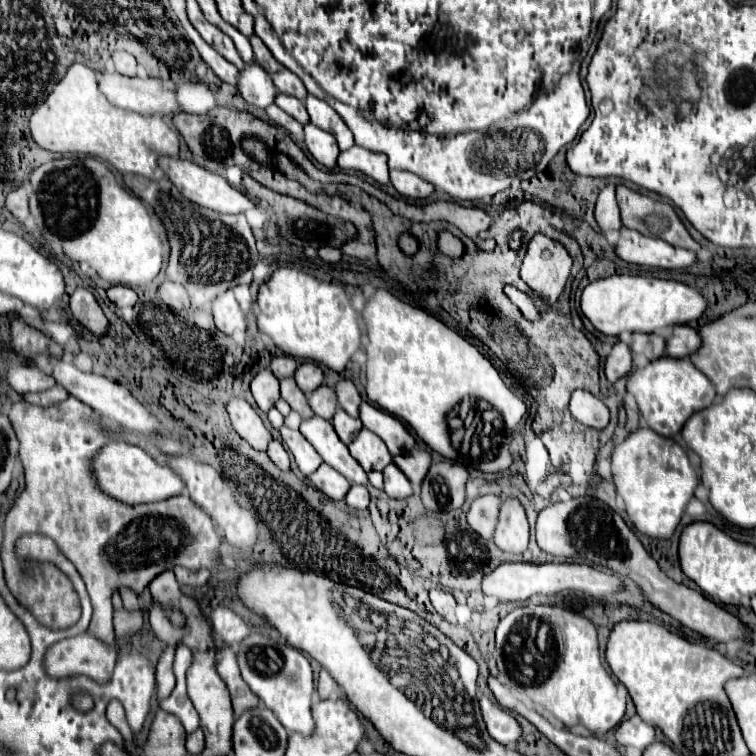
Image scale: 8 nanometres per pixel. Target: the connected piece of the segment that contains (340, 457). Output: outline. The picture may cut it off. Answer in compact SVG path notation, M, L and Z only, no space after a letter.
M313 416L309 420L303 420L299 430L319 452L323 462L327 462L329 466L339 470L351 484L367 484L365 470L357 464L355 458L349 456L347 446L335 434L331 422L323 420L319 416Z

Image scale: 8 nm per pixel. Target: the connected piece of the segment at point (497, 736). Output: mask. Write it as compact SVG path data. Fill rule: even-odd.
M479 696L479 706L481 706L481 714L489 736L499 744L513 748L517 738L521 736L521 726L513 718L513 714L509 714L507 710L491 702L487 696Z

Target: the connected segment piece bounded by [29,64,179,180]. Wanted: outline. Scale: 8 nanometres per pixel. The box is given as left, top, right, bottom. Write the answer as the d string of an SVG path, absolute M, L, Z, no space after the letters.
M73 64L67 70L65 78L55 86L55 90L49 94L49 98L33 112L29 126L31 126L31 134L33 134L35 142L45 150L79 152L79 154L97 156L97 158L113 164L121 174L139 174L139 176L145 176L149 180L165 178L163 170L157 164L157 160L161 156L179 156L179 132L177 132L177 128L167 126L167 122L161 116L143 116L143 114L113 106L99 90L97 74L83 64Z

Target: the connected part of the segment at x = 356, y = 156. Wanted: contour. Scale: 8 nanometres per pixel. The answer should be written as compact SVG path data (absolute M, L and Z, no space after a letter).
M353 146L349 150L343 150L337 158L337 166L341 170L357 170L369 178L373 178L379 184L389 182L387 174L387 156L385 154L375 154L371 150Z

